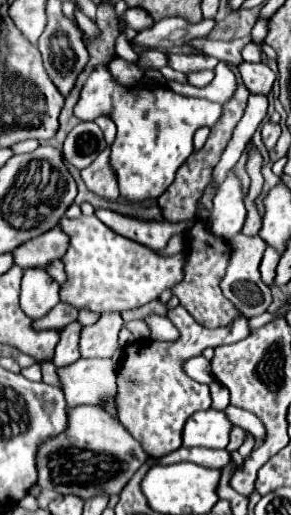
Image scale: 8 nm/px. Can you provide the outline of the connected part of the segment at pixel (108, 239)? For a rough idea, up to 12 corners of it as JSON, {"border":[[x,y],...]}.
{"border":[[95,215],[69,235],[59,297],[97,315],[147,305],[183,281],[161,255]]}

